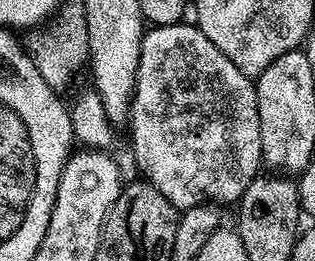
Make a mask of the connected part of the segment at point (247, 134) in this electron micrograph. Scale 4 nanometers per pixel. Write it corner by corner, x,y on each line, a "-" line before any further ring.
177,24
175,26
152,26
145,29
144,39
140,44
140,59
136,72
136,83
132,92
132,106
128,109
126,130
132,133
132,158
136,161
137,168
144,173
141,174
143,181
154,184
154,188
158,188
158,192
162,192
162,196
166,196
166,200
170,200
170,204
174,204
177,211
194,208
203,202
239,203
248,185
258,177
258,171
262,166
255,81
247,78
242,72
238,72
238,68
234,68
234,64
230,64
230,60
226,60
226,56
222,56
222,52
218,52
218,48
214,48
214,44
210,44
208,37
200,31
200,27
197,25

